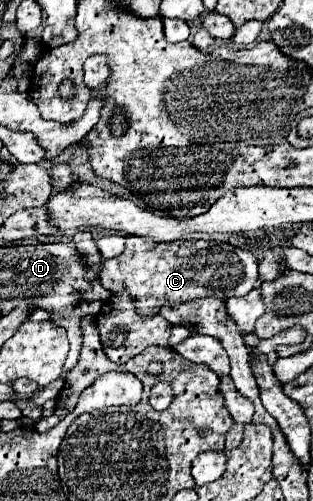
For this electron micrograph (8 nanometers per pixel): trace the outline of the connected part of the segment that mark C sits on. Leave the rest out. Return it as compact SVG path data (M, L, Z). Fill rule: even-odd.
M126 236L126 248L120 256L104 260L100 270L100 280L106 290L116 294L124 286L128 288L130 296L138 300L138 312L140 314L156 314L158 306L164 302L188 302L192 298L204 298L204 296L216 296L220 300L228 300L232 296L244 296L250 290L256 288L256 282L260 276L256 274L258 258L248 248L236 248L228 242L216 242L216 240L178 240L178 242L148 242L148 238L140 236Z

